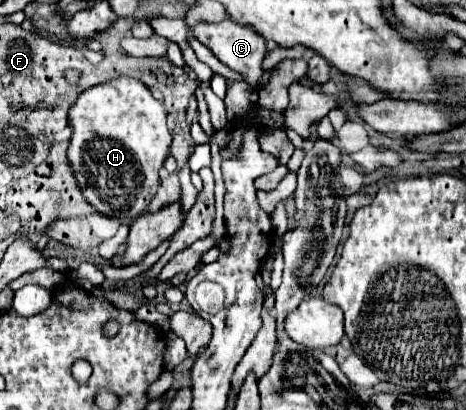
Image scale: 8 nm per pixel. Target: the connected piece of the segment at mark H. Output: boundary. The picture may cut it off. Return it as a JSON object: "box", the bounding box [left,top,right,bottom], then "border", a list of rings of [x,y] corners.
{"box":[67,76,171,218],"border":[[[117,76],[113,80],[87,88],[69,108],[73,138],[67,156],[85,200],[91,202],[99,212],[115,218],[135,218],[149,204],[149,200],[157,192],[159,170],[171,146],[171,132],[165,118],[167,112],[163,108],[163,102],[157,100],[143,82],[129,76]]]}

